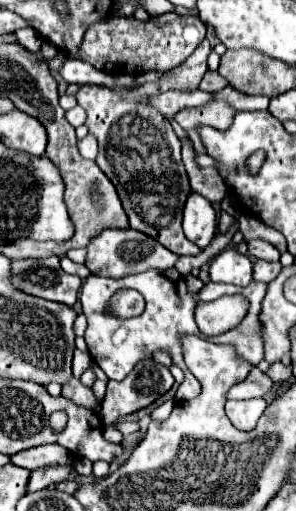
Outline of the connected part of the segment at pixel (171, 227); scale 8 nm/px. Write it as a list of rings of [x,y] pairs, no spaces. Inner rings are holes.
[[[204,38],[200,46],[168,76],[163,76],[152,84],[130,90],[124,98],[116,96],[106,86],[82,86],[76,94],[78,104],[86,110],[86,126],[98,138],[96,164],[116,186],[122,206],[128,214],[130,228],[144,232],[158,240],[162,246],[174,254],[196,256],[202,250],[192,244],[182,232],[182,210],[192,194],[190,180],[180,156],[180,140],[168,120],[158,110],[152,110],[142,102],[146,96],[156,96],[168,90],[195,90],[204,76],[206,58],[212,52],[210,42]]]

